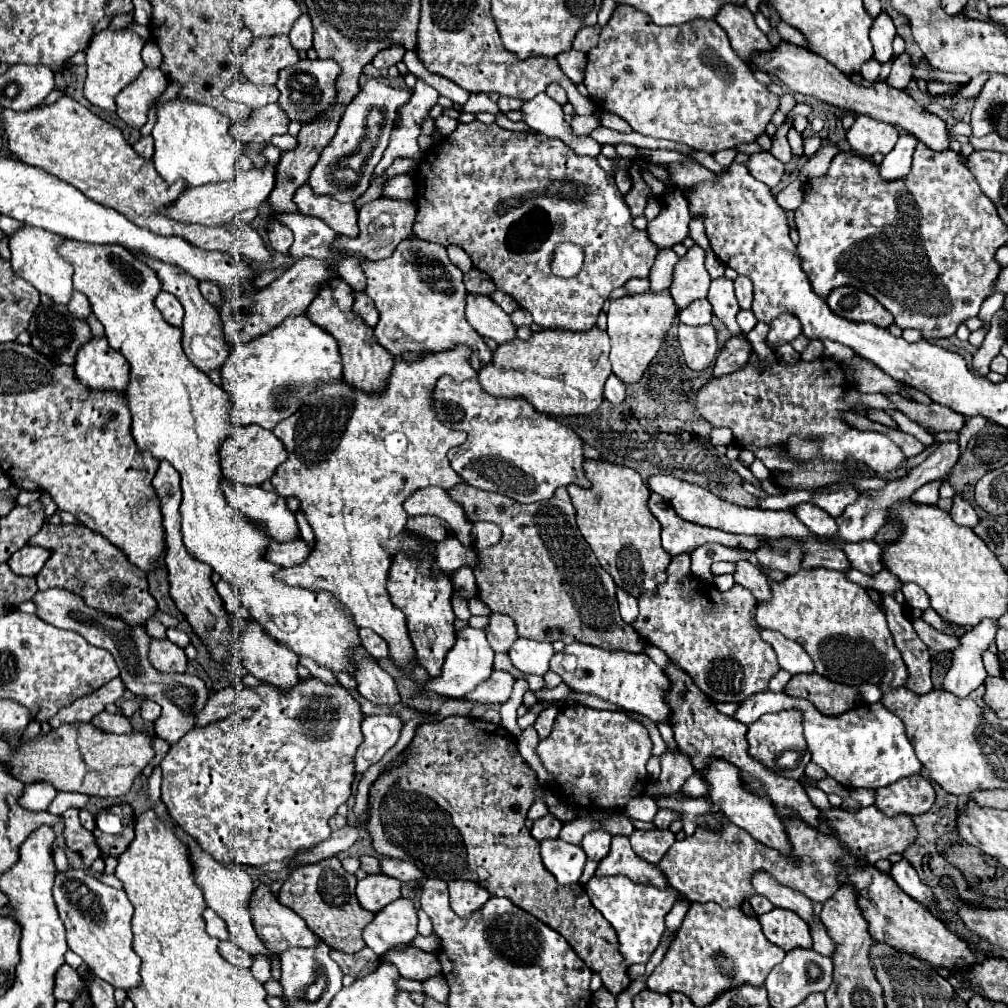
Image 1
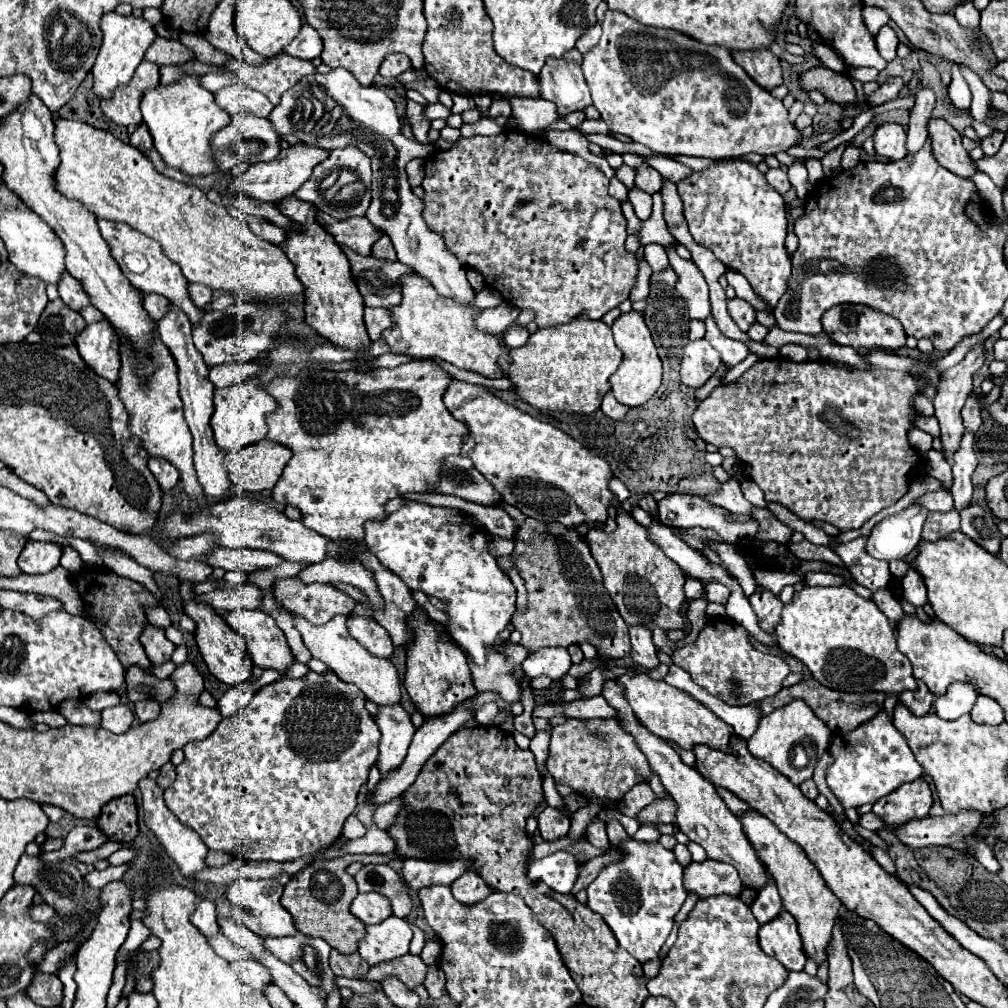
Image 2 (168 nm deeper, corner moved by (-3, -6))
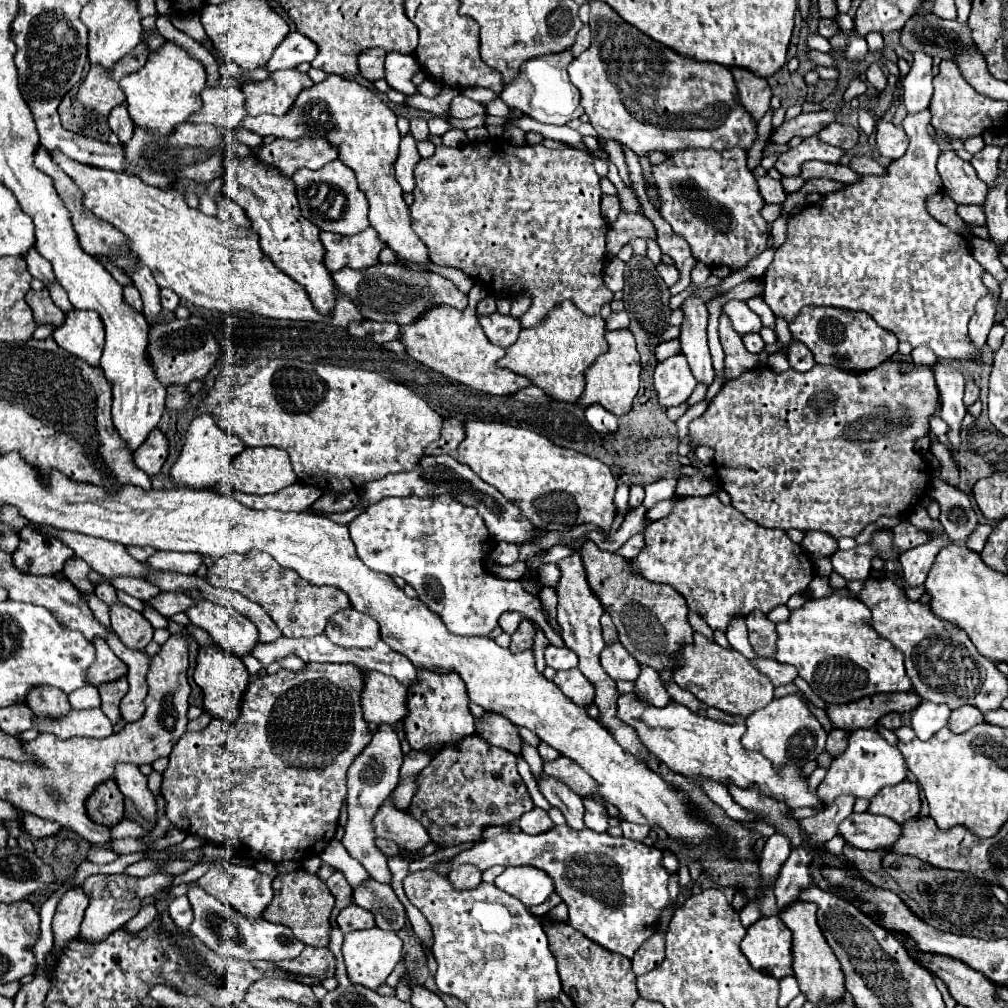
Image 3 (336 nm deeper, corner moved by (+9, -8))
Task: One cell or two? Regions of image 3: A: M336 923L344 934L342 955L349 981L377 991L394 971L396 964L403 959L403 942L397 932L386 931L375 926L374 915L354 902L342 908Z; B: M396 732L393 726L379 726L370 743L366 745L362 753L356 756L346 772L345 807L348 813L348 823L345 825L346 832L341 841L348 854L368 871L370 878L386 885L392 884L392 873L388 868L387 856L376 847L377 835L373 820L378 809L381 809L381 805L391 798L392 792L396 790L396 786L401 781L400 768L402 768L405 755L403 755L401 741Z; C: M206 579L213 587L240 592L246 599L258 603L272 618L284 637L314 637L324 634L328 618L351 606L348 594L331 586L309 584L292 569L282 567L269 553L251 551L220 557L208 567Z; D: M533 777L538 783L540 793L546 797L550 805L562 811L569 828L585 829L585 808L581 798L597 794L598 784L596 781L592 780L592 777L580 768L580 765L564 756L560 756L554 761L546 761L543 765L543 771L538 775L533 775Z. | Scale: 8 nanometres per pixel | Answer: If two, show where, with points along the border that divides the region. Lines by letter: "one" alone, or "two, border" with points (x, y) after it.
A: two, border (375, 926), (348, 931), (344, 934)
B: one
C: one
D: two, border (543, 772), (561, 780), (580, 798)

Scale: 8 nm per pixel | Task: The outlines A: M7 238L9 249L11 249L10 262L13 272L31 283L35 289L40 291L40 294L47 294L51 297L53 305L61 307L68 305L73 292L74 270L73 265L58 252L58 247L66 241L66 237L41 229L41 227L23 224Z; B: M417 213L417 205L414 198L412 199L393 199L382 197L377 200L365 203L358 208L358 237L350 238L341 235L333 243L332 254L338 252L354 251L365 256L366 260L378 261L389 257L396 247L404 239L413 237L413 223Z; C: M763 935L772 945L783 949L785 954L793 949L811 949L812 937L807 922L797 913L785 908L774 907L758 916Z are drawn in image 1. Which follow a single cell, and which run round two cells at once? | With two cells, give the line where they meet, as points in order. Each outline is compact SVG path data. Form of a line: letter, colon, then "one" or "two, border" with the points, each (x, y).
A: one
B: one
C: one

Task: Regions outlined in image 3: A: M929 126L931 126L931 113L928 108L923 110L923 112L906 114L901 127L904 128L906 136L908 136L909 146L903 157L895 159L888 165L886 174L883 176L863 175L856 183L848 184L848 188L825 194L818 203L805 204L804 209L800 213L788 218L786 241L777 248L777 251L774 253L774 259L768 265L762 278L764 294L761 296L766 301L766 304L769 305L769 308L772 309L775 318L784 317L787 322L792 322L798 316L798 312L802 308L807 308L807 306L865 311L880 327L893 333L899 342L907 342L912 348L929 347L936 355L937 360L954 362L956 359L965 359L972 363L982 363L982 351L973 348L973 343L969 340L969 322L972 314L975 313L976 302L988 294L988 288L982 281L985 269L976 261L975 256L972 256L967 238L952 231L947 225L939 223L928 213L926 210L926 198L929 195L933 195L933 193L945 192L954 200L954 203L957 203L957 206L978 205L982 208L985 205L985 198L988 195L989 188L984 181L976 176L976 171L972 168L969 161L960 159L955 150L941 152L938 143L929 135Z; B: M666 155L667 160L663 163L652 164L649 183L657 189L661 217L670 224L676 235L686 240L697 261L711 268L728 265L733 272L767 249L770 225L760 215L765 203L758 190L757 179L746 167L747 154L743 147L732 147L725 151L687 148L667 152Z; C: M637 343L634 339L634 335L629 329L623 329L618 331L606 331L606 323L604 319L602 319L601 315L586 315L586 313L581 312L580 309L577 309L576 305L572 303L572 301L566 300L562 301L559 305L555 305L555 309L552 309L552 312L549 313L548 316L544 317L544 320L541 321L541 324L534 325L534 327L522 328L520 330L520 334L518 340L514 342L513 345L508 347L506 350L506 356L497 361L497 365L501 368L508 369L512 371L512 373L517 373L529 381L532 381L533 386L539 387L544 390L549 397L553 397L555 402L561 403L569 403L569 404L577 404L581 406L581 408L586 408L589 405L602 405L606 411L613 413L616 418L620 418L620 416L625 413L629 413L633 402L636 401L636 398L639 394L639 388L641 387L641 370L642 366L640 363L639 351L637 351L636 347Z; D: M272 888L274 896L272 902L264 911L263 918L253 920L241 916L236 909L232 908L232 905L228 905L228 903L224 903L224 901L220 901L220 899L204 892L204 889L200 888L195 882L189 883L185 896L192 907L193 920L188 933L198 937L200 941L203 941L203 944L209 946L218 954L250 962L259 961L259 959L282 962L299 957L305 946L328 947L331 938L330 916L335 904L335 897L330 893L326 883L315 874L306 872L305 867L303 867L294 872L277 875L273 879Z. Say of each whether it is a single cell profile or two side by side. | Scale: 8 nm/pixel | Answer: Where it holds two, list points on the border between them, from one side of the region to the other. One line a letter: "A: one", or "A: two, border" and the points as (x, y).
A: two, border (941, 152), (937, 158), (936, 167), (943, 191)
B: one
C: two, border (607, 332), (604, 338), (608, 347), (583, 373), (585, 384), (576, 401), (577, 403)
D: two, border (262, 918), (287, 926), (305, 945)

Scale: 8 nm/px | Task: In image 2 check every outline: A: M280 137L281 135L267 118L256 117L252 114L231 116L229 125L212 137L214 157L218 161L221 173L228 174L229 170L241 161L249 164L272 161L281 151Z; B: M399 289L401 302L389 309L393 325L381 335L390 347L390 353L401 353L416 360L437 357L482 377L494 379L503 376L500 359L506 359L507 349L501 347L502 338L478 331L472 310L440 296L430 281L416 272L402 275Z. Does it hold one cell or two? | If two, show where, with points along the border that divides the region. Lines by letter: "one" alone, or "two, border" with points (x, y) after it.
A: one
B: one

